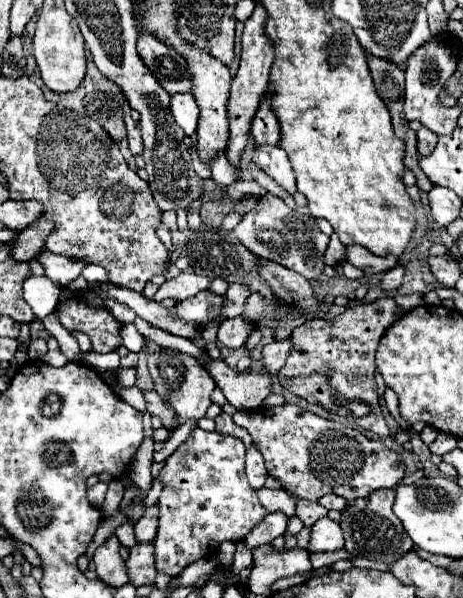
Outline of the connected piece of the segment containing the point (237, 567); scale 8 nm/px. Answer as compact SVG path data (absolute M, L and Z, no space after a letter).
M244 542L236 543L236 552L234 555L233 563L231 564L231 570L234 574L238 574L241 570L249 567L252 563L252 553L247 550L248 548Z

